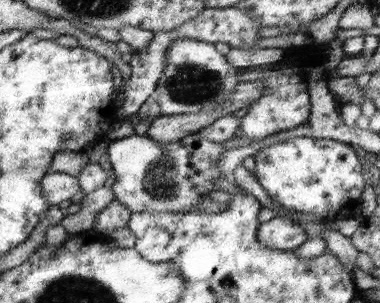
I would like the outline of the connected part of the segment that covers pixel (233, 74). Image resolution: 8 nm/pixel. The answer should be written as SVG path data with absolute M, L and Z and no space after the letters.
M187 37L180 38L173 41L167 50L165 70L158 80L152 98L160 103L162 116L219 111L219 105L231 97L239 84L238 71L228 61L227 56L216 50L214 44Z

